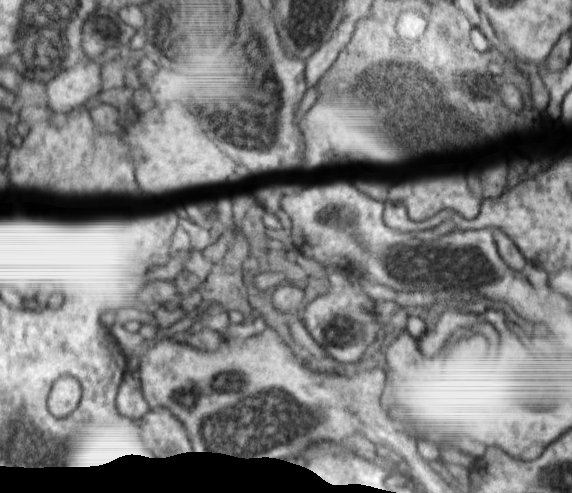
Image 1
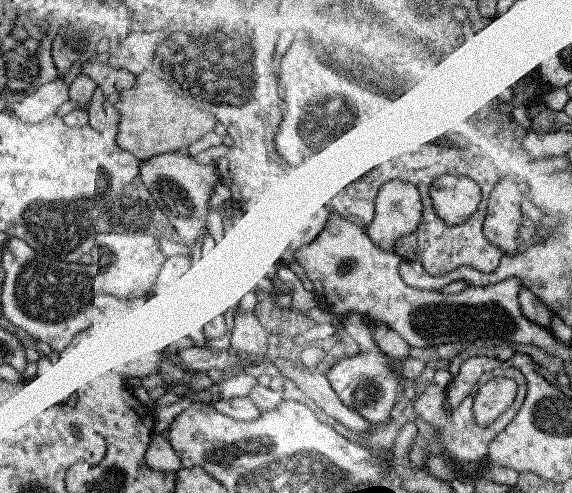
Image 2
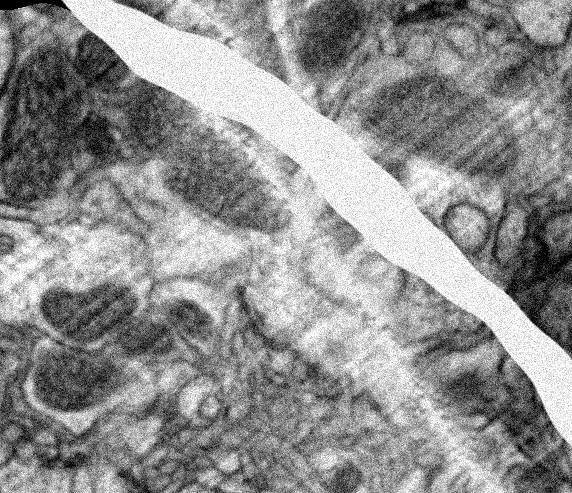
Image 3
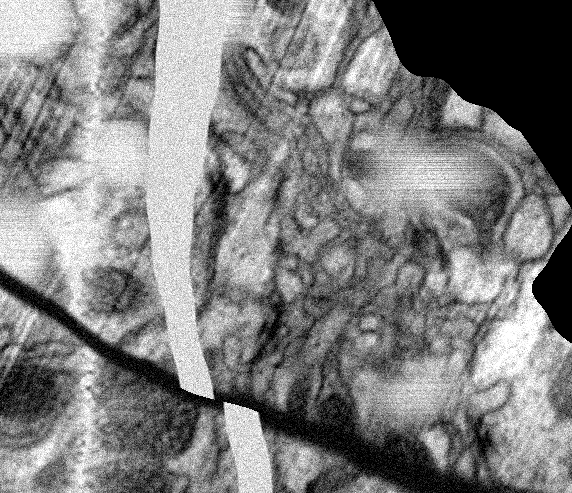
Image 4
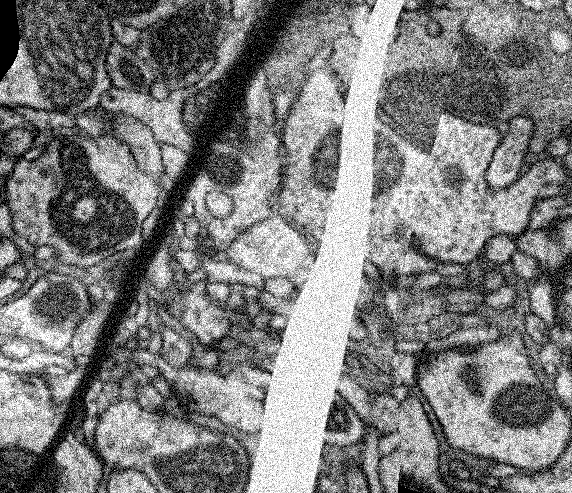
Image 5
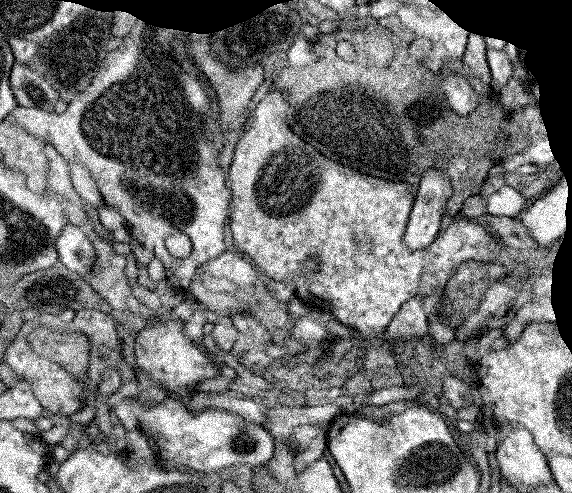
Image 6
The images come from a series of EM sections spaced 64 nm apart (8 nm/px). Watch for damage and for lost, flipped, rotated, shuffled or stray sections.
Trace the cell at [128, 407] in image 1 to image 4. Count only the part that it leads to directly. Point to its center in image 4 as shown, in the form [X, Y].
[510, 293]

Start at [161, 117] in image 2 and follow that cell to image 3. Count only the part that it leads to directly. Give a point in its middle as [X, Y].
[178, 245]

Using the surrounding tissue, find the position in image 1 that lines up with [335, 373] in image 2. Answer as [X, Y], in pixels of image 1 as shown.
[307, 312]

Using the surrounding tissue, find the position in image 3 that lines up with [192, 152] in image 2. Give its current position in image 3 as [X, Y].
[218, 277]

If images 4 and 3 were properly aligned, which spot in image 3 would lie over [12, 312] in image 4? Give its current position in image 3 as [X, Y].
[407, 65]

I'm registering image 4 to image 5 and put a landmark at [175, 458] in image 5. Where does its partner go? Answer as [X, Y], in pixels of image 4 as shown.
[474, 215]

